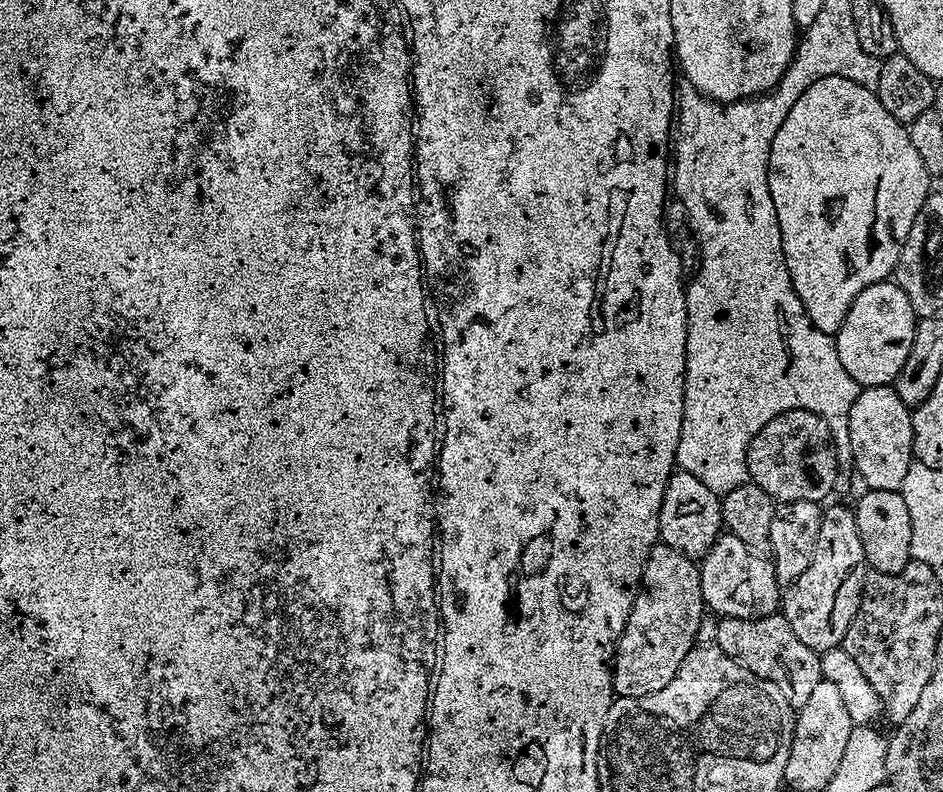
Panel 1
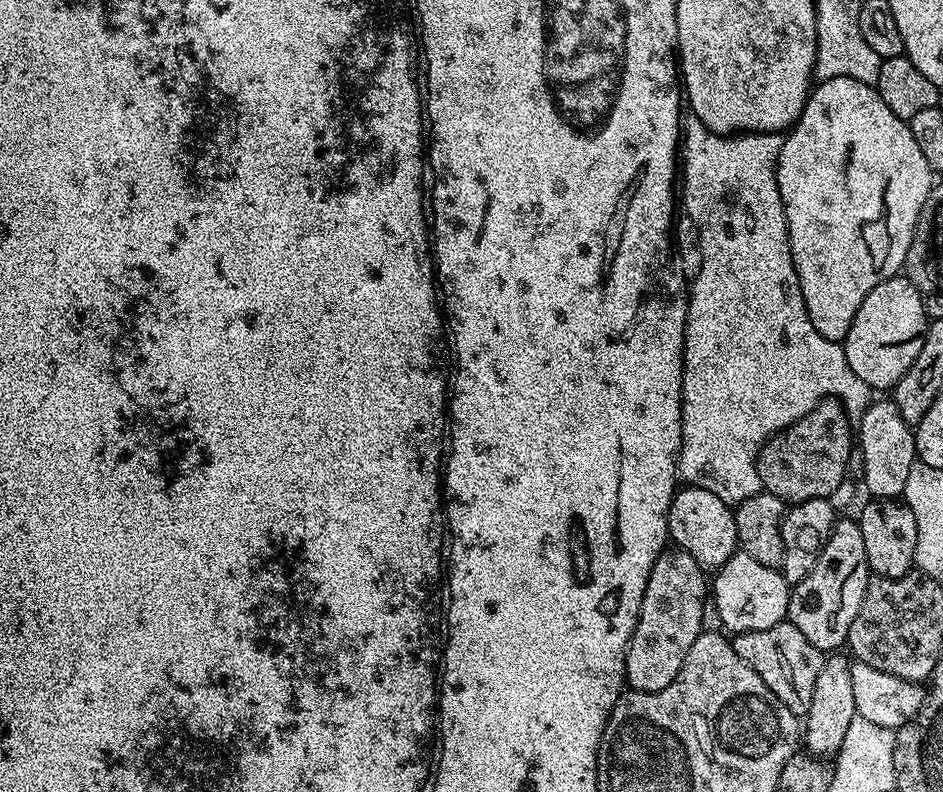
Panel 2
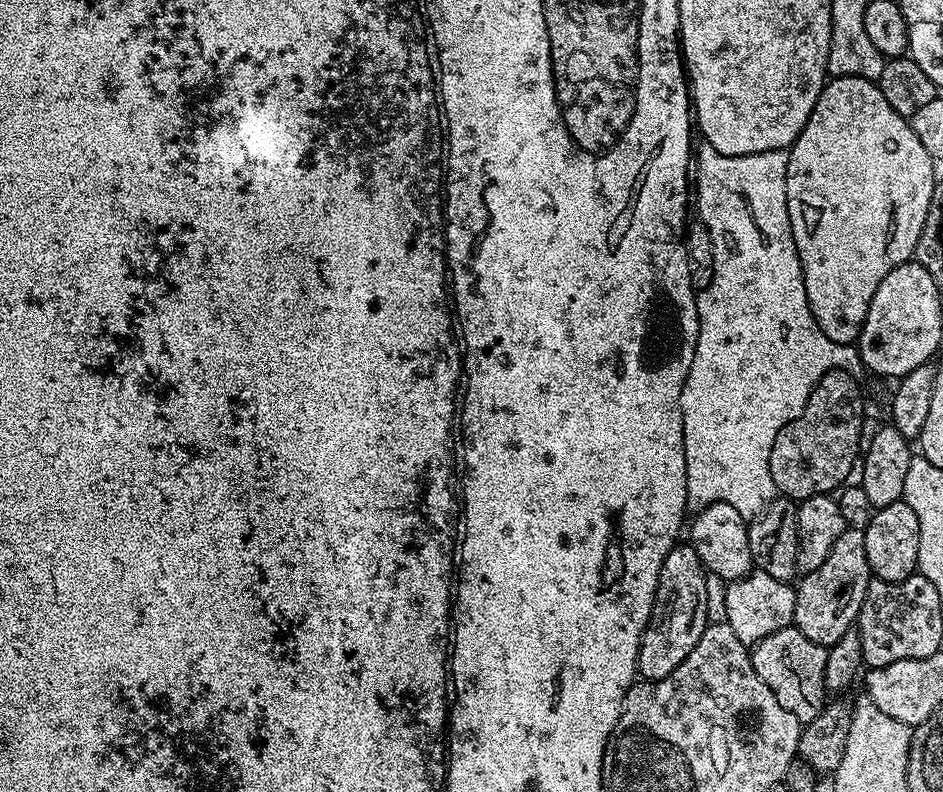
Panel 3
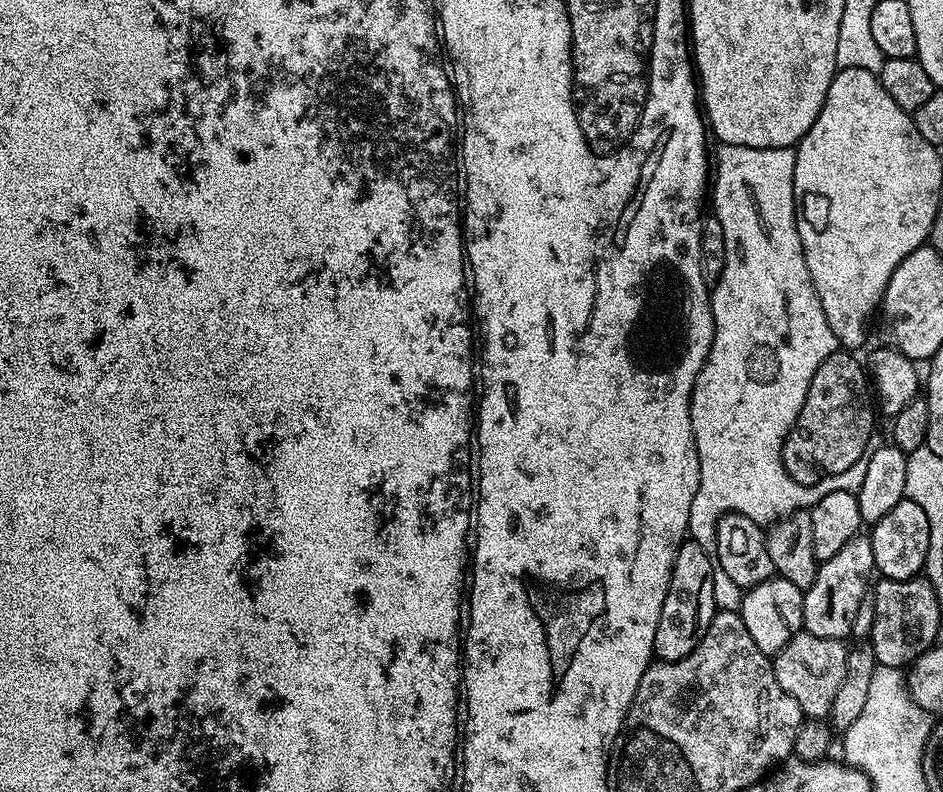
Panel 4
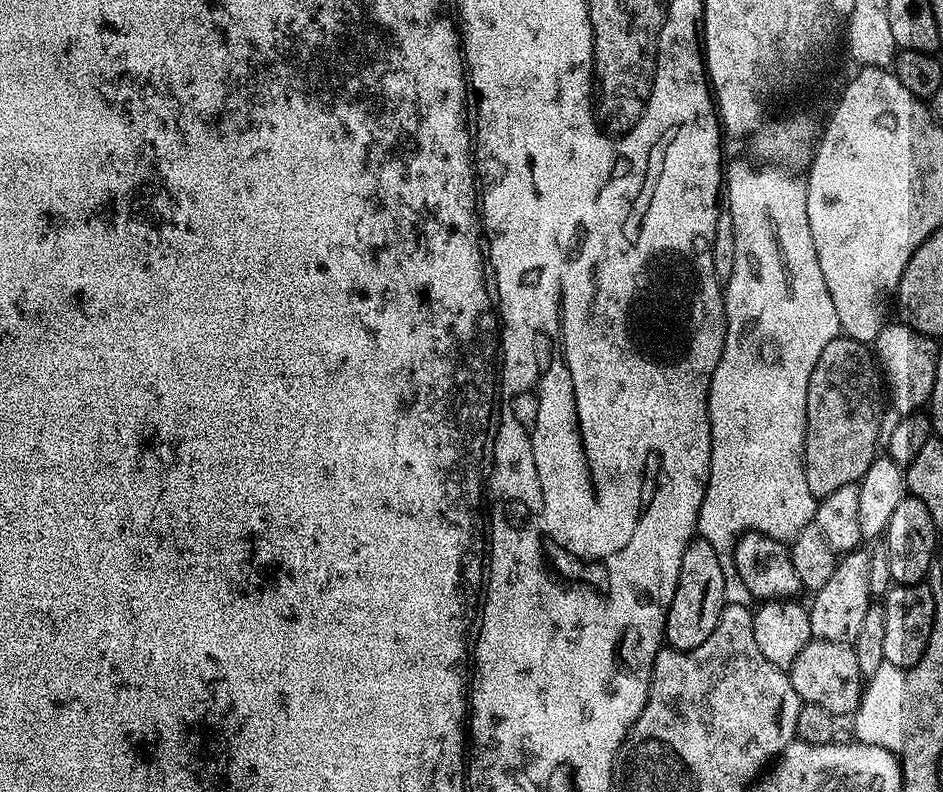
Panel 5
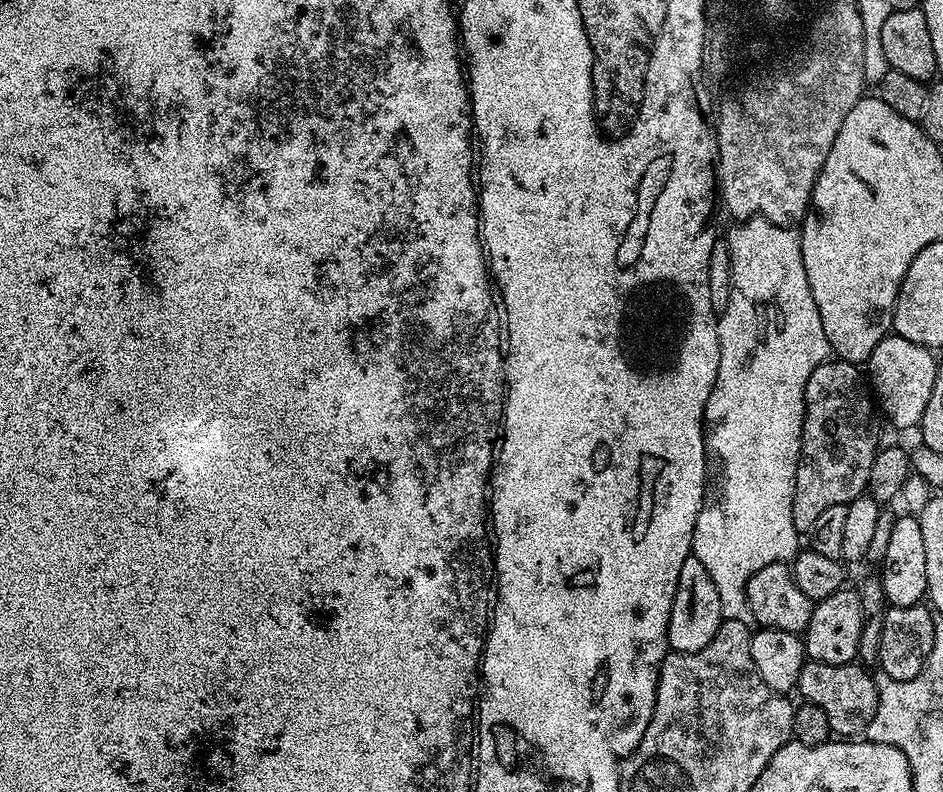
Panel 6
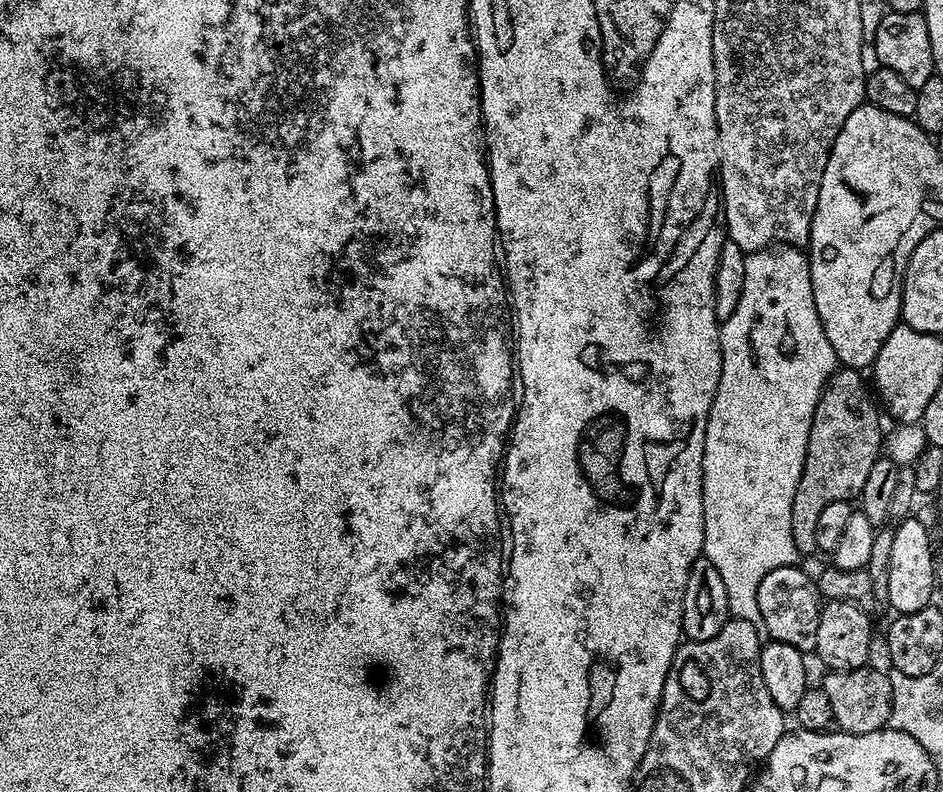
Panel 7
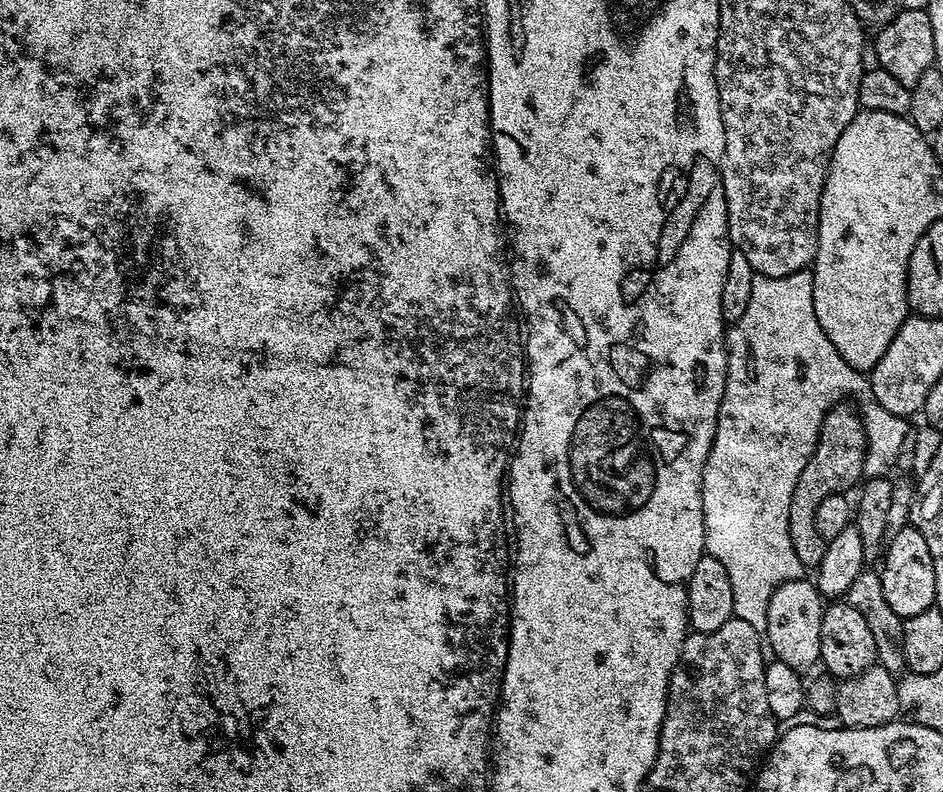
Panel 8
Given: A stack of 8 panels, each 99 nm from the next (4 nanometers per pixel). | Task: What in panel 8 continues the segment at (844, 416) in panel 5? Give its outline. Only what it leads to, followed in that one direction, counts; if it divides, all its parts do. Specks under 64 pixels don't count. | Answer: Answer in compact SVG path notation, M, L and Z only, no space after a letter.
M841 402L824 416L812 456L802 466L798 482L794 482L794 495L790 498L790 546L794 546L797 565L804 570L814 570L822 562L825 541L814 523L818 505L831 496L851 493L851 488L864 476L864 459L868 443L864 433L861 413L851 408L851 403Z

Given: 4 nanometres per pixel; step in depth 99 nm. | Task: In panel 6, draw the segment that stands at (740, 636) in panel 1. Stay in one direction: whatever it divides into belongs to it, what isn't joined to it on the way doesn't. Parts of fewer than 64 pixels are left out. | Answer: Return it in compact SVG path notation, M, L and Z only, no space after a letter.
M808 660L803 670L800 672L800 683L798 692L804 695L803 699L807 703L821 707L825 711L826 718L829 719L831 731L840 738L856 738L867 729L868 723L874 718L874 710L878 710L878 690L873 673L868 673L867 667L859 663L850 664L827 664L817 660Z

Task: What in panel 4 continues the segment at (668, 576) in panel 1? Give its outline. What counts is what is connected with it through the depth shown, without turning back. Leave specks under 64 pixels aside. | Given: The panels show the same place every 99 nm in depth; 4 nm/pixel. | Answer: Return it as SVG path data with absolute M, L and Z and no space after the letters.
M685 542L676 555L670 586L666 590L666 602L662 602L662 618L658 618L658 634L654 634L655 659L669 664L686 658L702 642L717 611L713 557L702 550L702 546Z

